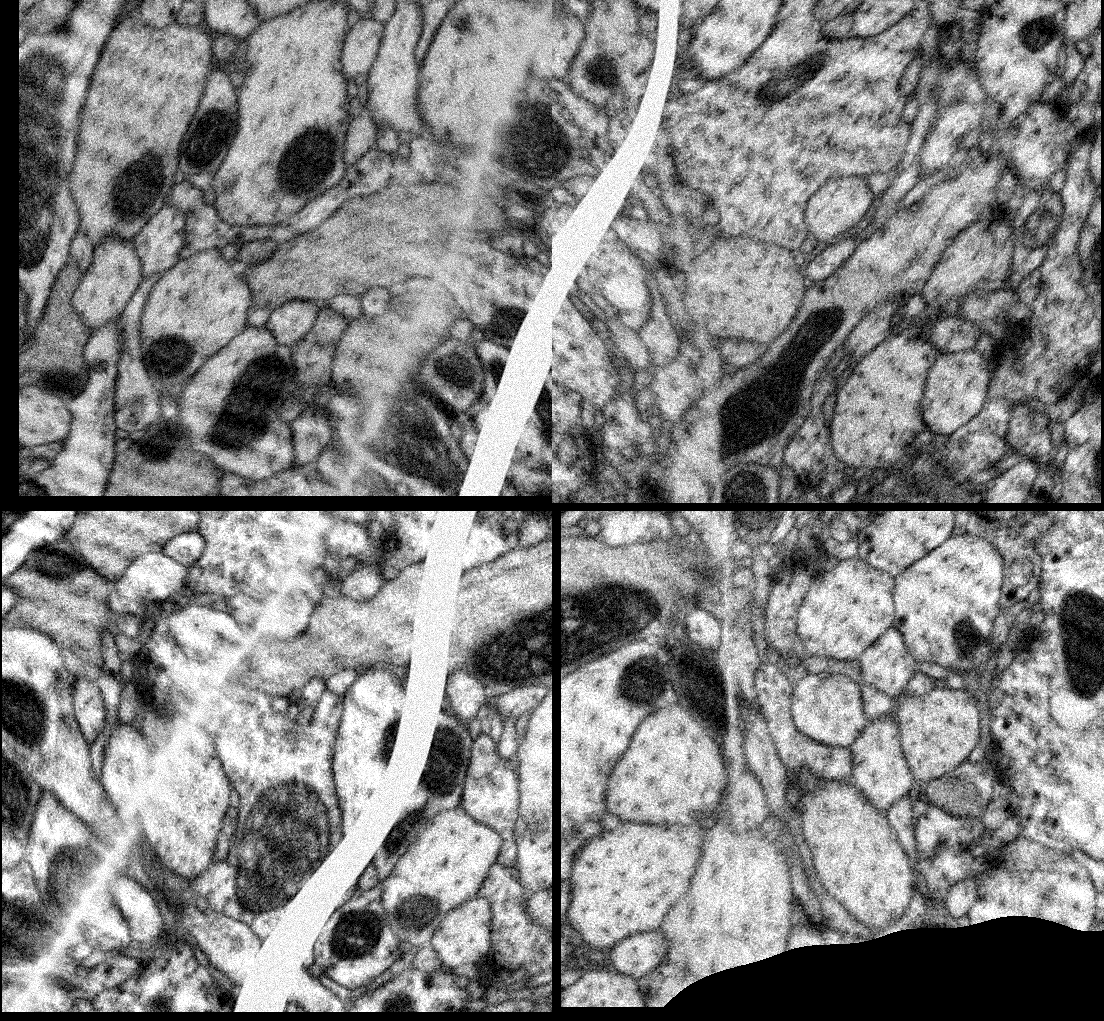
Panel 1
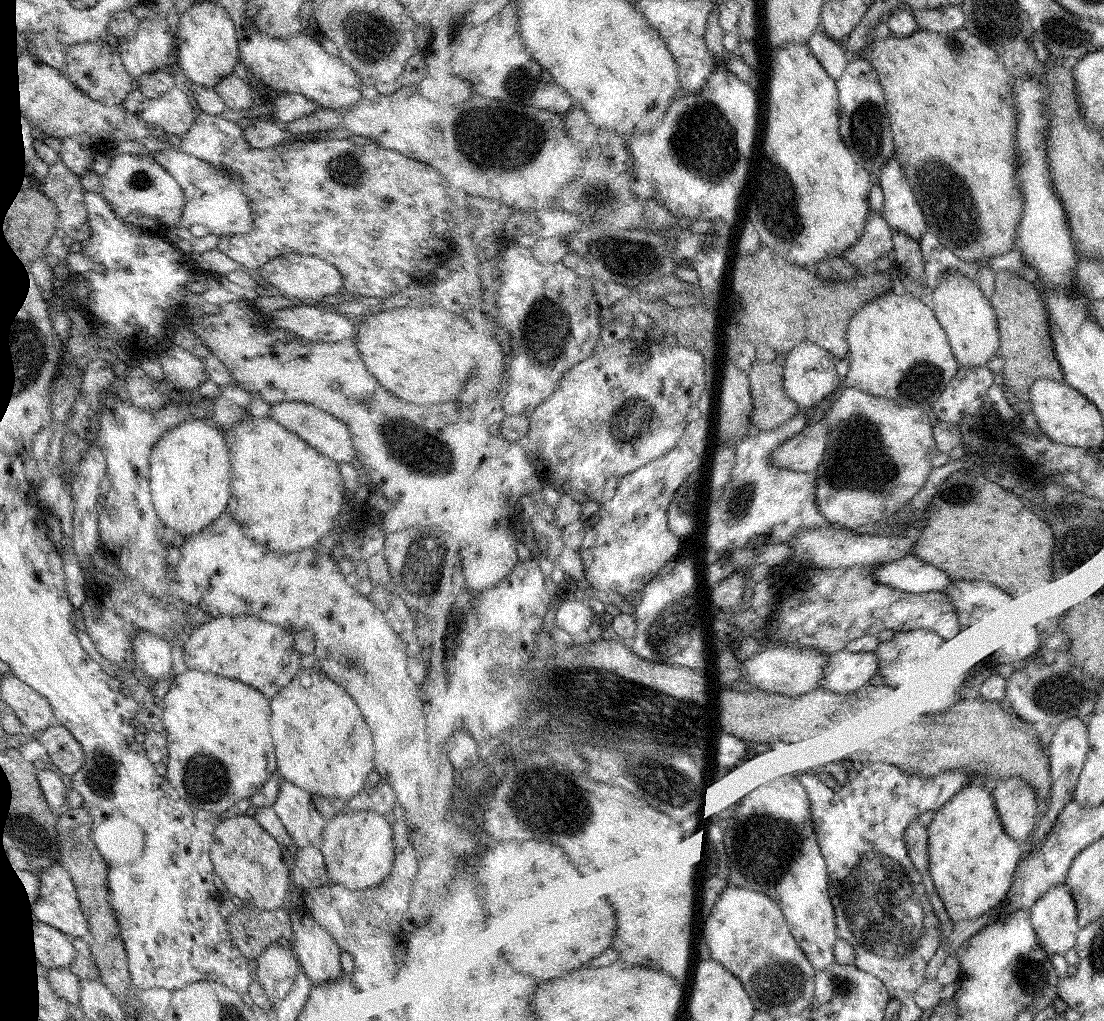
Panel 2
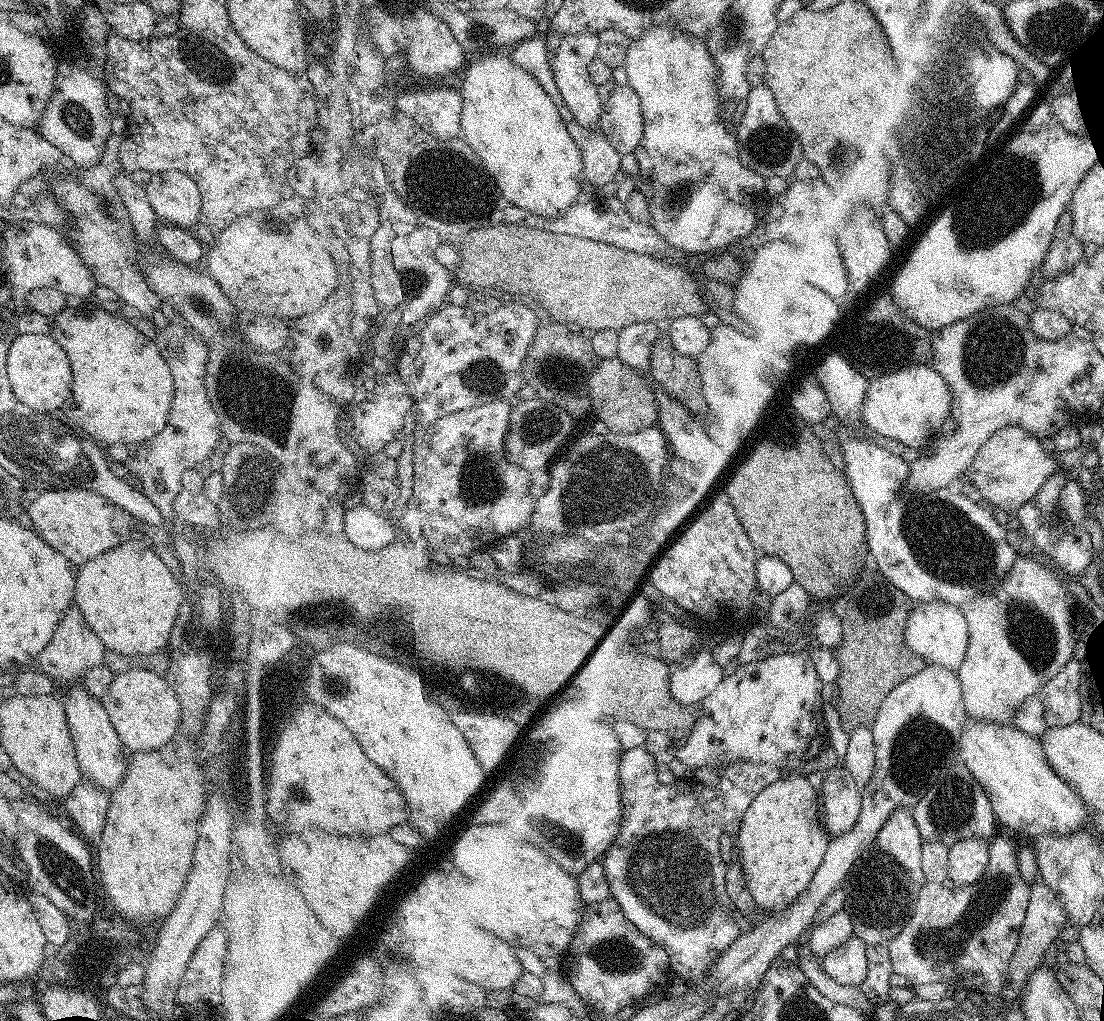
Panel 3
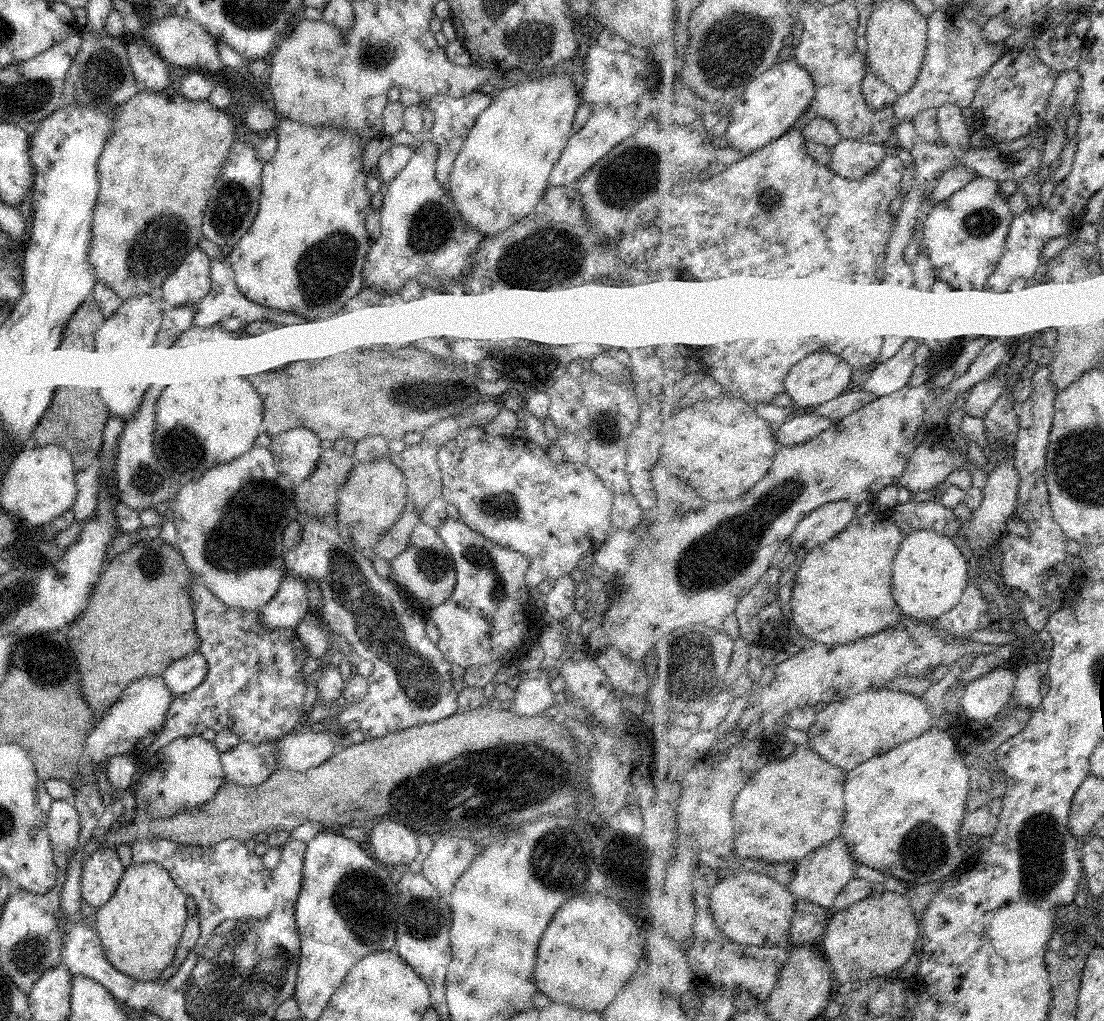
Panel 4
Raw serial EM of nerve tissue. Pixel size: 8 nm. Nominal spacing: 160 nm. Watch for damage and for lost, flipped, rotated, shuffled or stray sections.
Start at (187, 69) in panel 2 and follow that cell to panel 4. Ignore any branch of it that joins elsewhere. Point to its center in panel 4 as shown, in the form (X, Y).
(898, 33)

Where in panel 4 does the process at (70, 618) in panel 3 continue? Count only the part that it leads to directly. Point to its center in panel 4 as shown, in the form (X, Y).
(820, 877)

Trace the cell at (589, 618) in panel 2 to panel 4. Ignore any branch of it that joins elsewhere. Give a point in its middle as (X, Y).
(531, 697)

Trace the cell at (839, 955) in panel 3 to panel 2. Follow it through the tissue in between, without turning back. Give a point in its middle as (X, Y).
(1055, 917)

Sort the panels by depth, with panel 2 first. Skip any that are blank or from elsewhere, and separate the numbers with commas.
2, 4, 1, 3

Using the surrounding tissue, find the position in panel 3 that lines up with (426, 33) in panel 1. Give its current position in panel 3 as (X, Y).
(557, 91)

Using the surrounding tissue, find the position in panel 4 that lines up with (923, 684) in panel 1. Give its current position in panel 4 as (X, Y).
(868, 889)

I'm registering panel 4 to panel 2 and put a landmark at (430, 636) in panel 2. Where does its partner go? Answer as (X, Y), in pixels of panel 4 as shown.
(670, 730)

